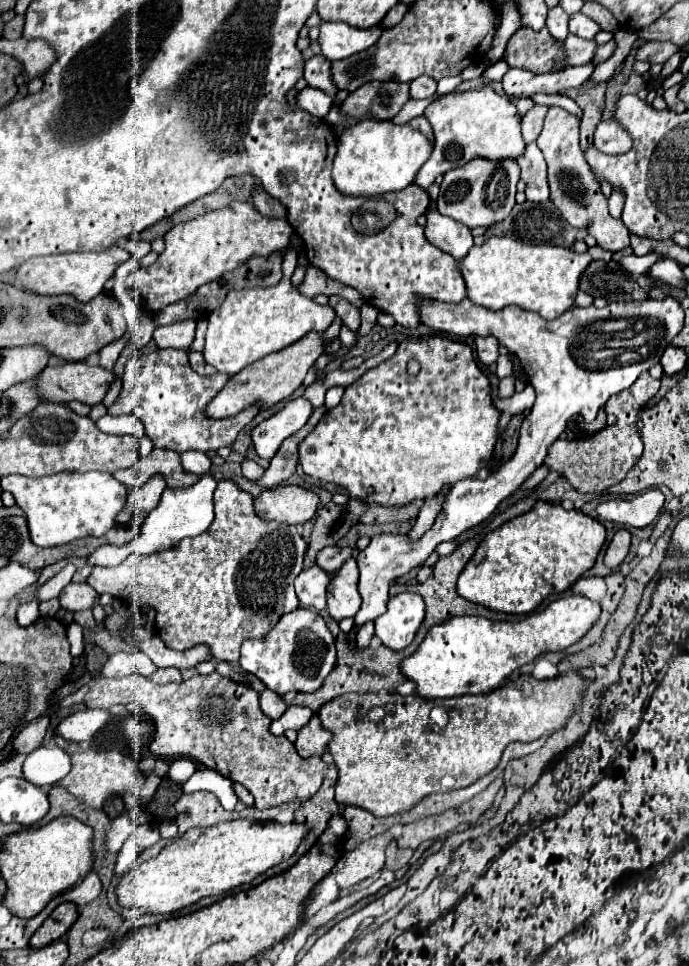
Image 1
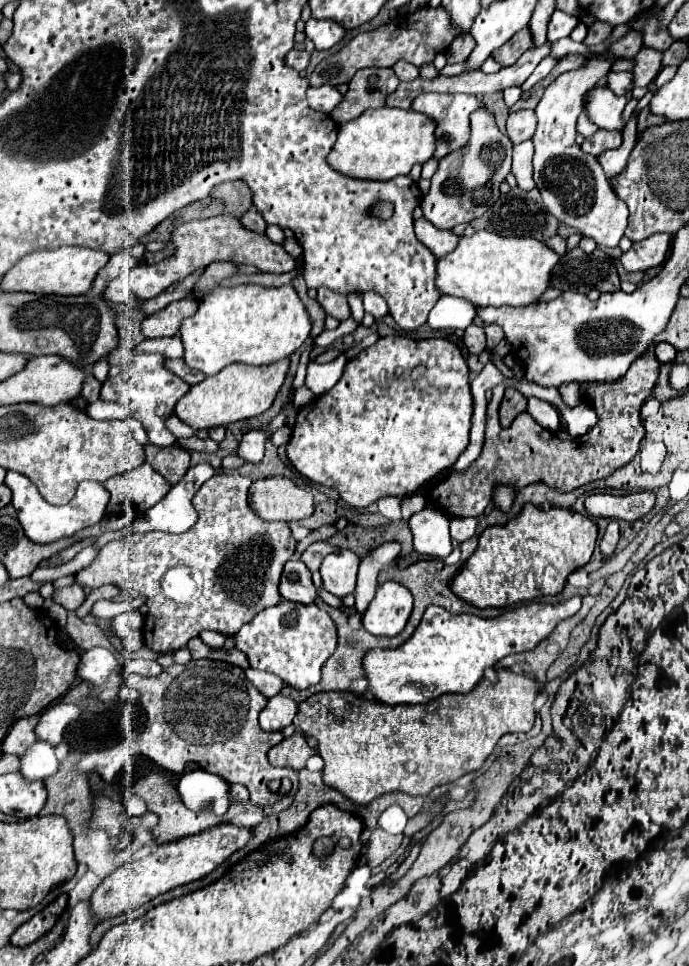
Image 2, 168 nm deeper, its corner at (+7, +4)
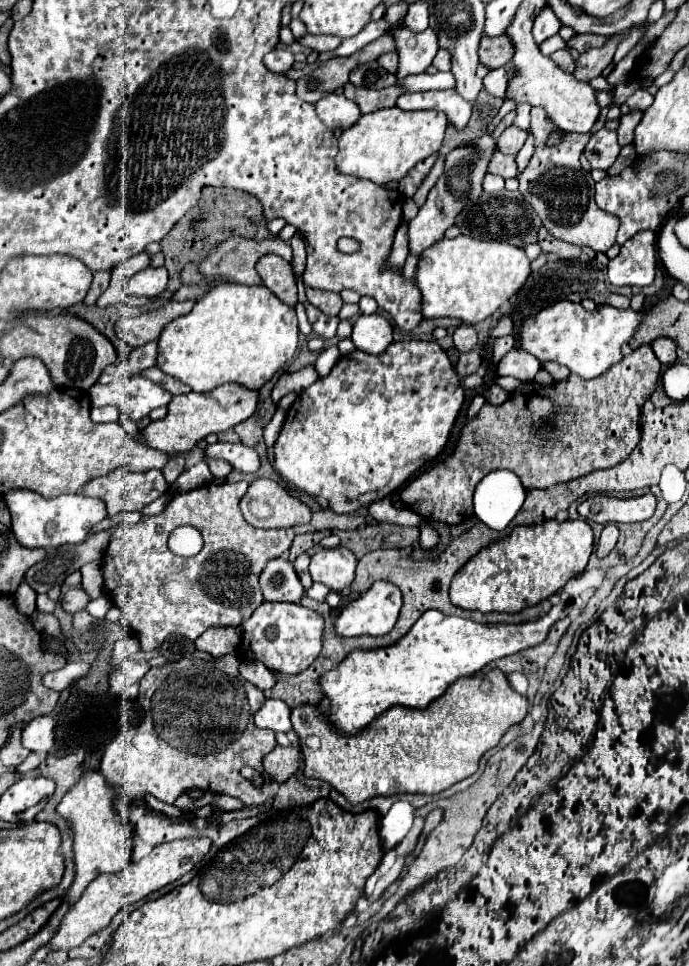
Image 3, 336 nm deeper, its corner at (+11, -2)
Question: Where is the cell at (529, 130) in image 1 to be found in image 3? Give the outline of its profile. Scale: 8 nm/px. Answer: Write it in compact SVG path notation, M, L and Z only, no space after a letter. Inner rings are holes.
M511 125L497 139L497 149L505 155L515 155L523 147L525 139L527 139L527 131L521 131L515 125Z

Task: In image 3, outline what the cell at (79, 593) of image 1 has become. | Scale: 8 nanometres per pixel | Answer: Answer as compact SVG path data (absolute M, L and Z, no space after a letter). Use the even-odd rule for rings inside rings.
M71 587L61 599L61 605L67 613L83 611L87 607L87 603L89 603L89 595L81 587Z

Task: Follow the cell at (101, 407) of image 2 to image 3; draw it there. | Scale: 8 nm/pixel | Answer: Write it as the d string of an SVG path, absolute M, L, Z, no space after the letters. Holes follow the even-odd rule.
M99 407L99 409L91 409L91 419L93 419L95 423L119 421L119 411L117 411L117 407Z

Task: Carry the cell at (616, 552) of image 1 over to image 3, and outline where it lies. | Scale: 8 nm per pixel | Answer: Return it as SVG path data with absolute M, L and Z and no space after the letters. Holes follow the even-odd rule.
M613 523L605 525L605 529L603 529L603 533L601 533L601 539L599 539L599 545L597 545L597 551L595 551L597 557L607 557L609 551L615 547L617 537L619 537L617 525L613 525Z

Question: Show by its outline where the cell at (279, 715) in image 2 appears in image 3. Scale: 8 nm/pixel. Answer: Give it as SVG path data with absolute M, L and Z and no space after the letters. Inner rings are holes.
M267 699L255 715L255 725L271 731L291 731L291 709L277 699Z

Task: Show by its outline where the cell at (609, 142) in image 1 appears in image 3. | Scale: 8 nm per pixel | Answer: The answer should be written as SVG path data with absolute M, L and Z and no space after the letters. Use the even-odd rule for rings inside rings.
M599 129L585 147L585 157L591 163L591 169L609 169L617 155L619 155L619 143L617 143L617 131L611 129Z

